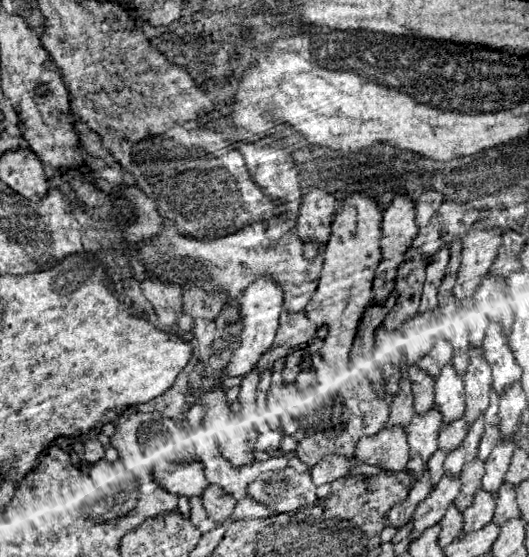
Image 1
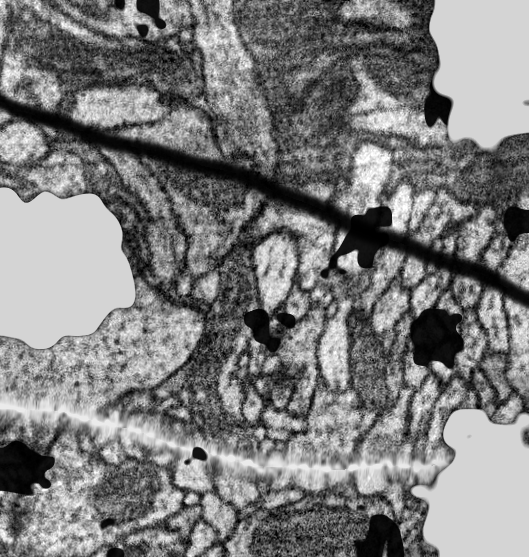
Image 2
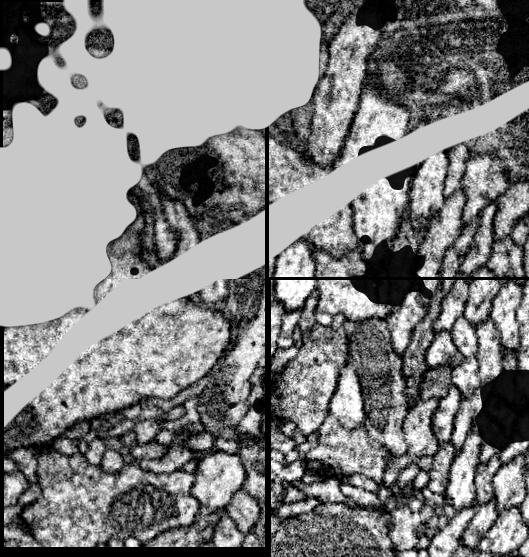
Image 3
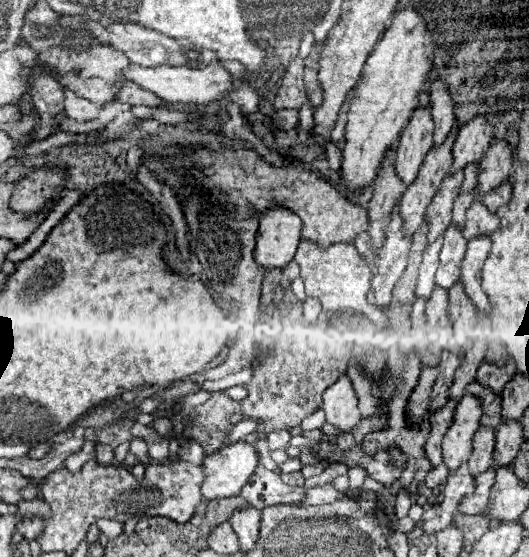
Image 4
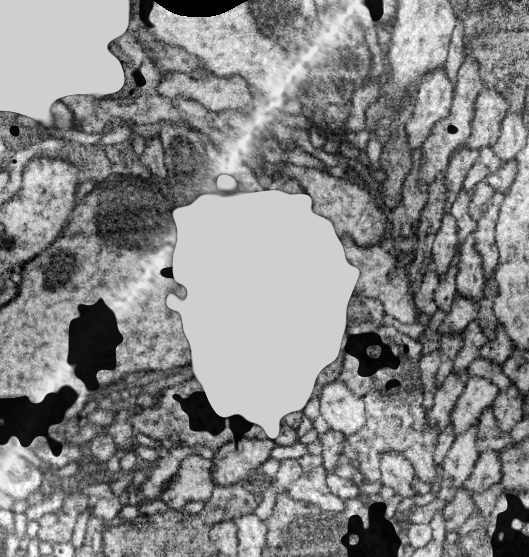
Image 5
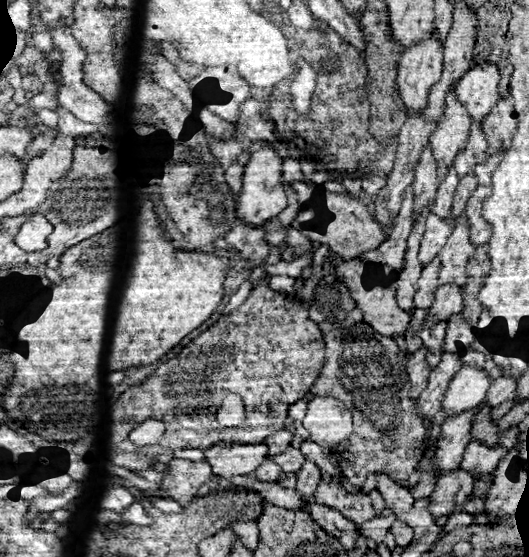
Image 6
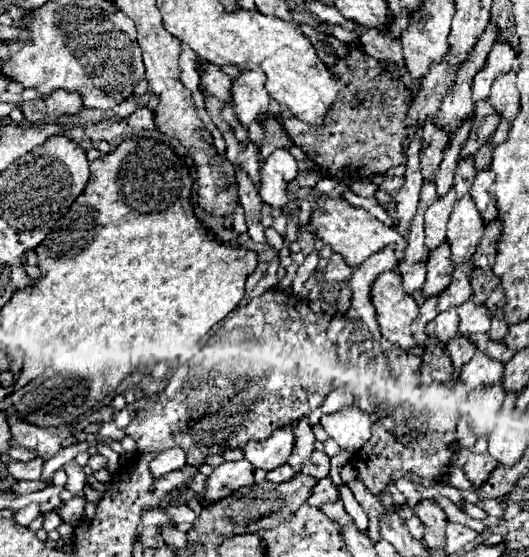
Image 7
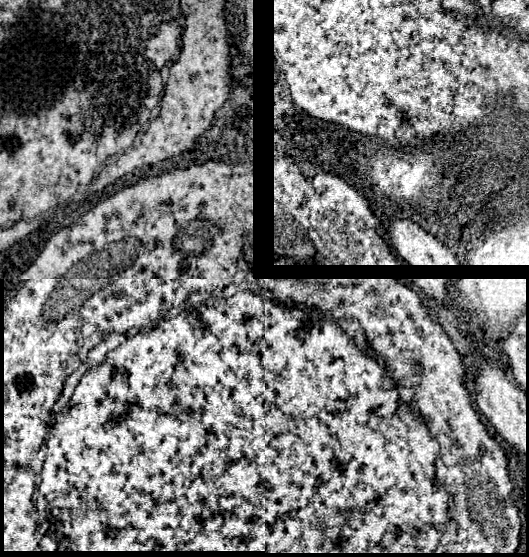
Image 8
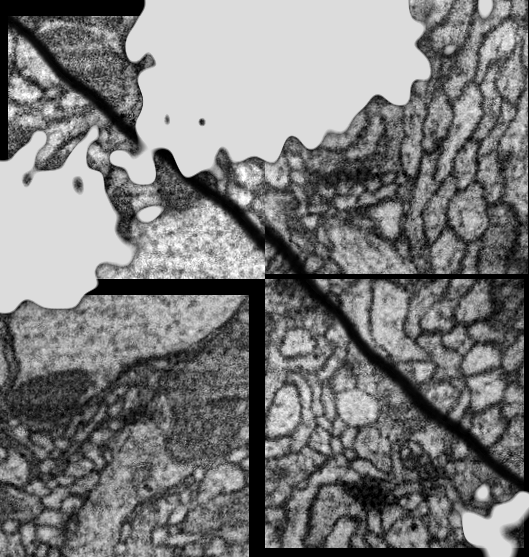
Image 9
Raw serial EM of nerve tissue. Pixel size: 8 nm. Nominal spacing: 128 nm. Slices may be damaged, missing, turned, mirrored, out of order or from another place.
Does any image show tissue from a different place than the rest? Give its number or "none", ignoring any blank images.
8

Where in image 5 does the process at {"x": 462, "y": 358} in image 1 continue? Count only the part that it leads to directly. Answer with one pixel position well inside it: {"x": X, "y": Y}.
{"x": 444, "y": 296}

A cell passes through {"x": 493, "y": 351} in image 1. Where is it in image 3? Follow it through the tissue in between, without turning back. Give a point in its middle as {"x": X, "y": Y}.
{"x": 504, "y": 307}

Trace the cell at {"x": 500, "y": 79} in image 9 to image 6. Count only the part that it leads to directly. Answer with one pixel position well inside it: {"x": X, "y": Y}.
{"x": 498, "y": 127}

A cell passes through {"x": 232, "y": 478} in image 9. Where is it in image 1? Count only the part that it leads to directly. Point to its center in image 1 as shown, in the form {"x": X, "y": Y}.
{"x": 68, "y": 525}

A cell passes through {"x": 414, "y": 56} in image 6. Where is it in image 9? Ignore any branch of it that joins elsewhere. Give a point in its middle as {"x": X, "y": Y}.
{"x": 426, "y": 0}

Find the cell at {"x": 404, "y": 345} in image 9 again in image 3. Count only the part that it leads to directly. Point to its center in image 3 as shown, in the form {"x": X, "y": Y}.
{"x": 346, "y": 289}

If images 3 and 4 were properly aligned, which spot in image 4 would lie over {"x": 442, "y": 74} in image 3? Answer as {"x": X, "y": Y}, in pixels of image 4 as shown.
{"x": 436, "y": 84}

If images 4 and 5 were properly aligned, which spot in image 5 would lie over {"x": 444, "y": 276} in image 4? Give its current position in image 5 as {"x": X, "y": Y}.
{"x": 456, "y": 269}

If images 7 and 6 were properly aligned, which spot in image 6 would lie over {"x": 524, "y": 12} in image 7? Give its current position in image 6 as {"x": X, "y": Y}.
{"x": 521, "y": 13}

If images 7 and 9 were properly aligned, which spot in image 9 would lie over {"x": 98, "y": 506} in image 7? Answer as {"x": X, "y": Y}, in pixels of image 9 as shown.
{"x": 81, "y": 514}

